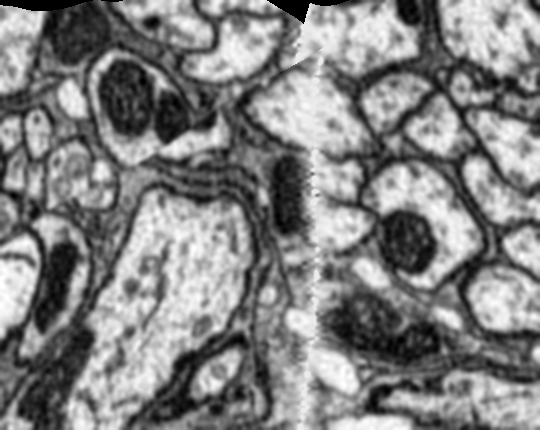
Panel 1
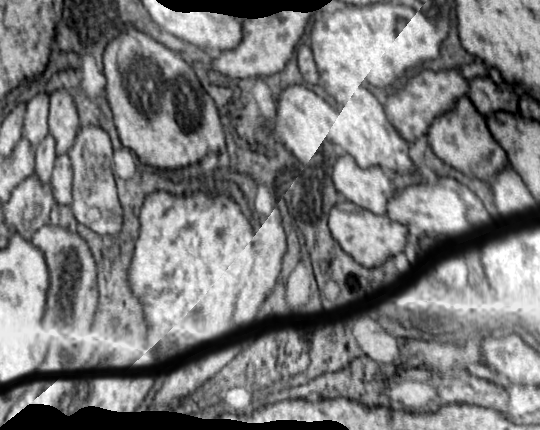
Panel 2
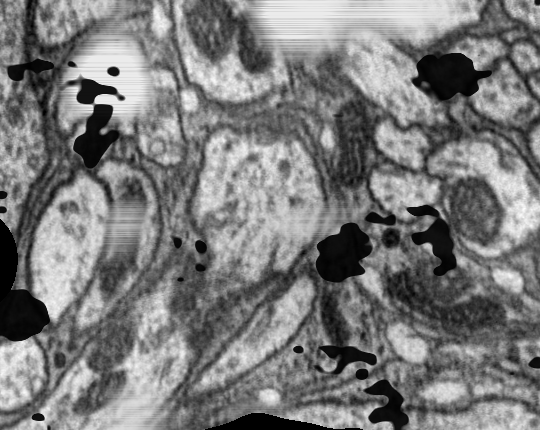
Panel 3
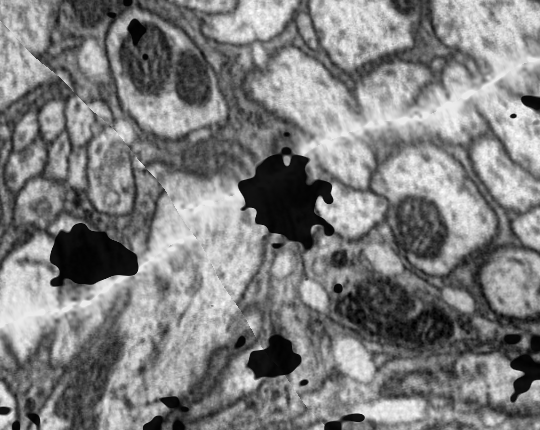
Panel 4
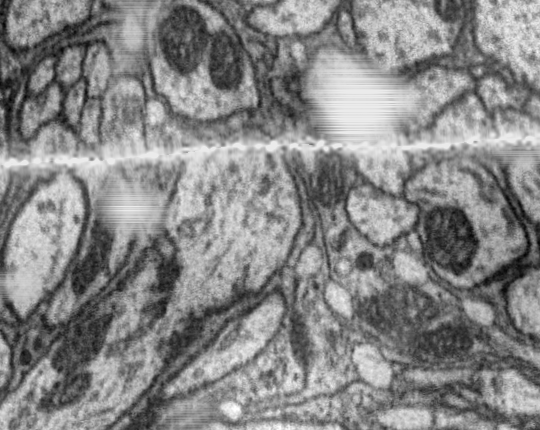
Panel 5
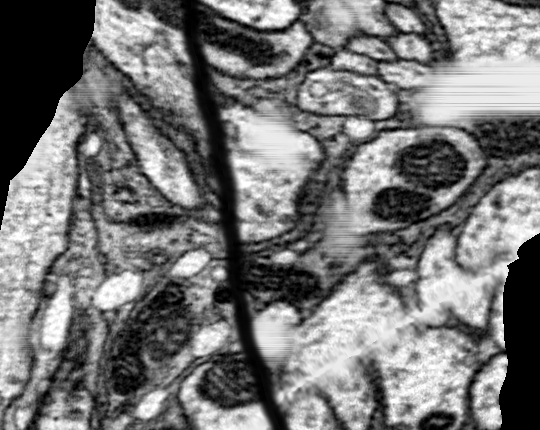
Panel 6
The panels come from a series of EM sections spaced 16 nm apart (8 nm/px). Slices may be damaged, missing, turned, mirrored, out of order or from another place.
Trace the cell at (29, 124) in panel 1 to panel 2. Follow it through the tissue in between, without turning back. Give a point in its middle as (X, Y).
(65, 122)

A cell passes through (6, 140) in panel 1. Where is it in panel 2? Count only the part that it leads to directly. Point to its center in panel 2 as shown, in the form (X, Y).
(36, 126)

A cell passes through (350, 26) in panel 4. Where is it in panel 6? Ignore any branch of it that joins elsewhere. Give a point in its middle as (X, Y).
(425, 377)

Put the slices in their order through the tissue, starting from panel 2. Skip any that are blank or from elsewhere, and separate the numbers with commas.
2, 3, 5, 6, 4, 1

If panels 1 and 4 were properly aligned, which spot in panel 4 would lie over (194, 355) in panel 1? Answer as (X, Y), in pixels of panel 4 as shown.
(228, 351)

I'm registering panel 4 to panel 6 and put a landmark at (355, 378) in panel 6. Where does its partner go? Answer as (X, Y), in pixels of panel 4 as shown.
(376, 85)

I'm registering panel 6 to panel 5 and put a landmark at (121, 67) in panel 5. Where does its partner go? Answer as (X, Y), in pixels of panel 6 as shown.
(408, 99)

